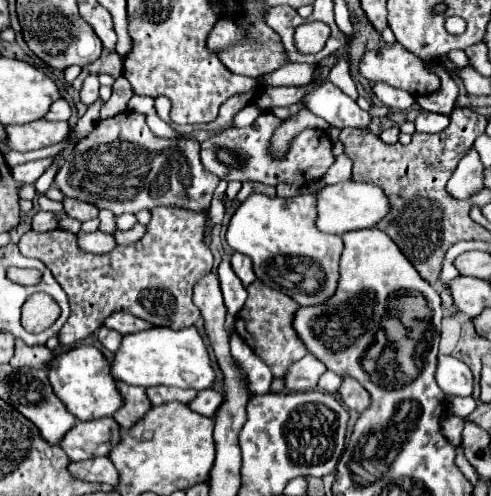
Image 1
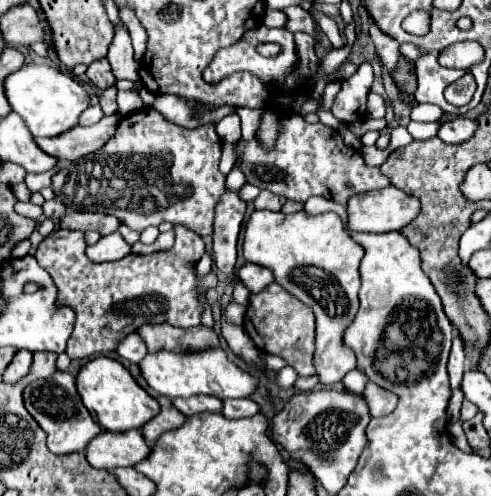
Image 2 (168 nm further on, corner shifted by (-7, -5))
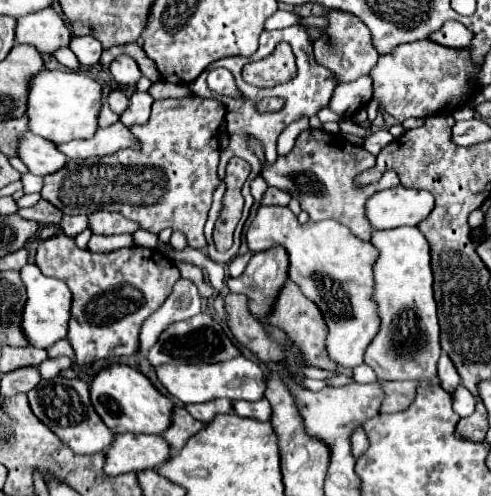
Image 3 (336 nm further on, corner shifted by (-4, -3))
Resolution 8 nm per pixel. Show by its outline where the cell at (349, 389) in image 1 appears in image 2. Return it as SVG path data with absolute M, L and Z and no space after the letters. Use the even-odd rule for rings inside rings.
M367 383L365 391L363 391L363 397L367 399L367 405L369 405L369 411L373 417L385 417L389 415L391 411L395 411L397 407L397 401L399 397L375 383Z

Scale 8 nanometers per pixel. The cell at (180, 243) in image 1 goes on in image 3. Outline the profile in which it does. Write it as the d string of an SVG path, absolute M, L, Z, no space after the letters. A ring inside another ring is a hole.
M60 231L38 245L36 265L44 275L64 281L72 291L66 339L74 349L76 365L134 355L142 323L160 309L180 279L180 269L158 249L128 247L114 253L90 253L78 249L74 239Z

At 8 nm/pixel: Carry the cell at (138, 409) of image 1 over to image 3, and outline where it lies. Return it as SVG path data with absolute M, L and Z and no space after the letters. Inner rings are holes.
M176 403L174 409L172 409L172 423L162 433L162 437L172 447L172 451L178 453L182 449L184 441L188 441L188 437L192 437L192 433L198 433L204 427L206 427L204 423L196 421L190 413L184 411L184 407L180 403Z

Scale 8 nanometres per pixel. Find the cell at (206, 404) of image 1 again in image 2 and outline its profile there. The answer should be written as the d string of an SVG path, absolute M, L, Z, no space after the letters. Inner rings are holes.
M225 399L223 401L223 415L229 419L253 417L259 413L259 405L253 399Z

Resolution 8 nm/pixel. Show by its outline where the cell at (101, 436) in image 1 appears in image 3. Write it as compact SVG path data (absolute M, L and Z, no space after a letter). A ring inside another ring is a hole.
M120 433L104 451L106 475L120 475L140 469L156 469L170 457L170 447L160 435Z

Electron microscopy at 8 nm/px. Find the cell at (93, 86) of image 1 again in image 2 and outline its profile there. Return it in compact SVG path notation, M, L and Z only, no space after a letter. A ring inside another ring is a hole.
M109 87L109 89L103 91L103 95L101 95L101 107L103 107L105 115L115 115L119 111L115 97L117 97L117 87Z

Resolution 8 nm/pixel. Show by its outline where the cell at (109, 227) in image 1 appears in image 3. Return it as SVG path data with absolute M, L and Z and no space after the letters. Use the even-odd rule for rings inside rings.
M142 229L134 231L134 233L132 233L132 237L134 237L134 243L136 243L136 245L140 245L140 247L156 249L156 245L158 245L158 235L152 235L152 233L142 231Z

